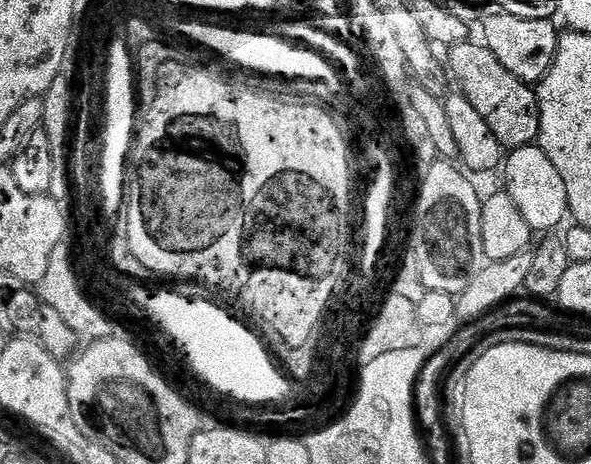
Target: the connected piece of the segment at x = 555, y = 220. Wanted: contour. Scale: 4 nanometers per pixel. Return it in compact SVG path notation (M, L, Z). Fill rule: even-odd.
M537 145L529 147L515 147L505 156L504 172L506 171L506 183L504 189L512 197L512 201L516 201L516 209L520 209L520 214L524 217L524 221L528 221L531 232L546 231L542 233L550 233L553 227L561 228L567 222L570 206L568 205L568 189L564 189L564 180L560 177L560 173L556 170L556 165L552 165L552 161L548 161L548 157L542 152L542 148Z

